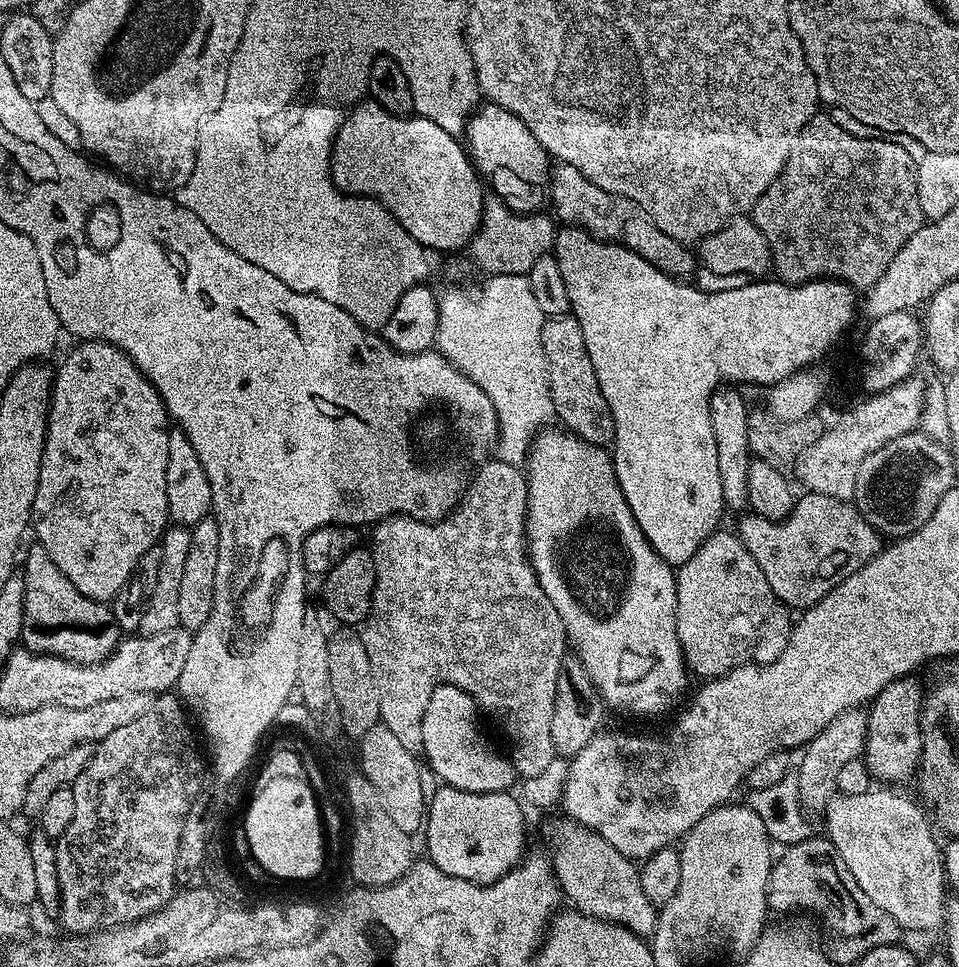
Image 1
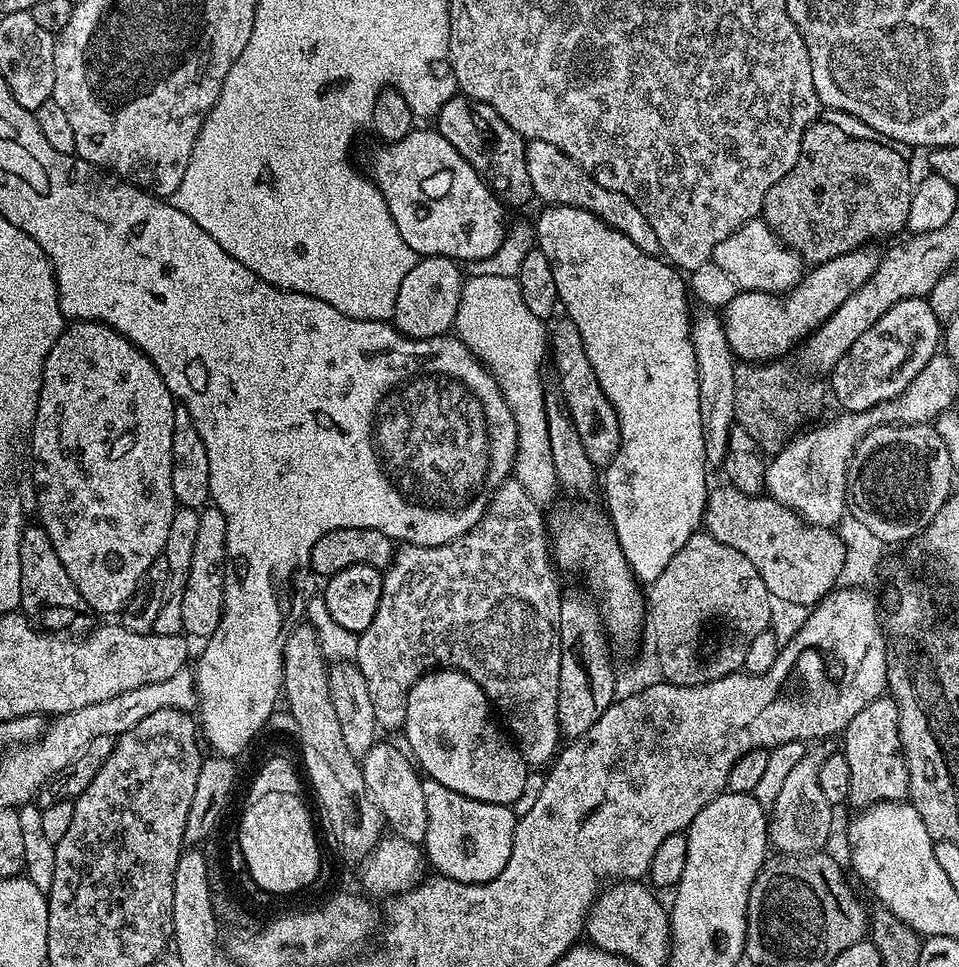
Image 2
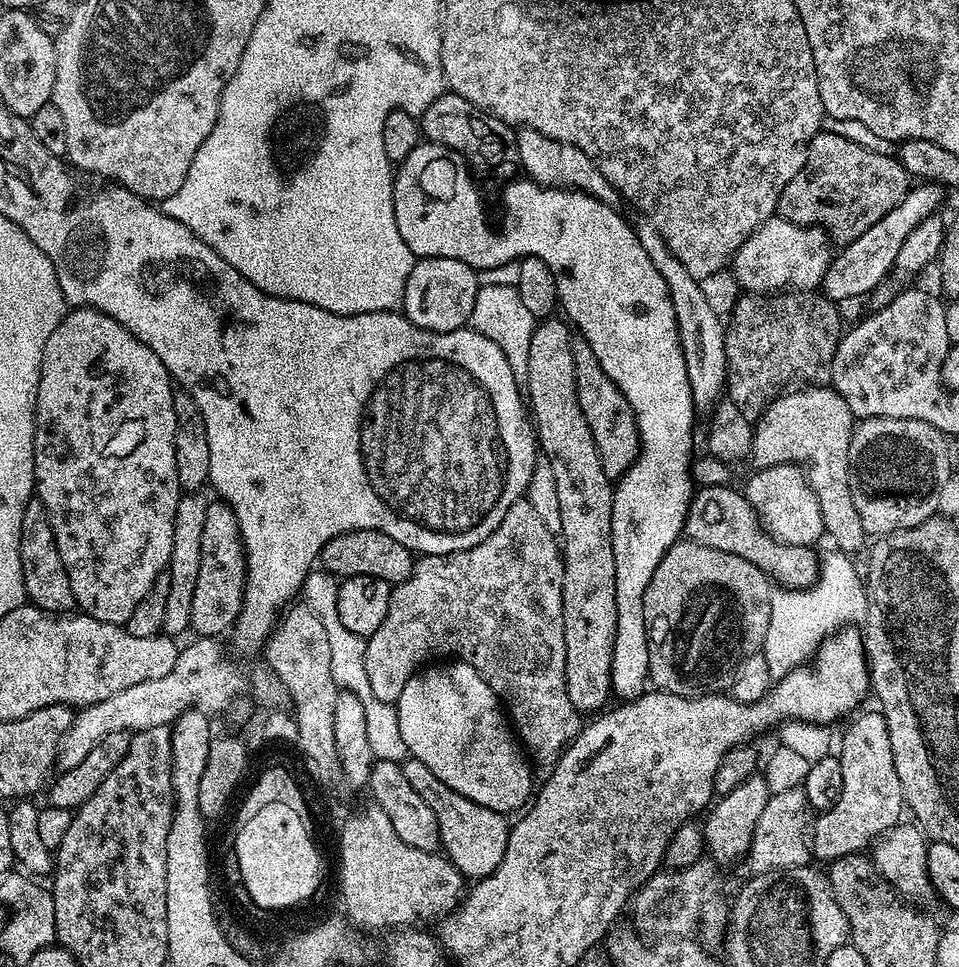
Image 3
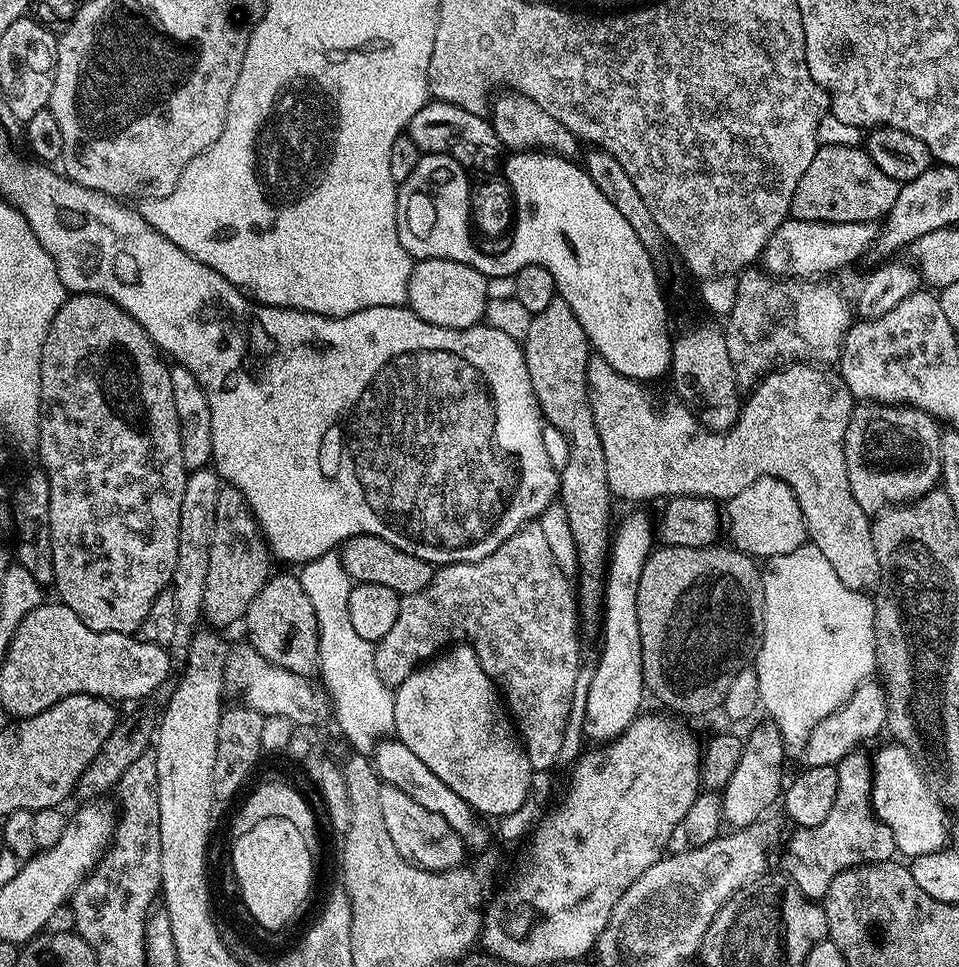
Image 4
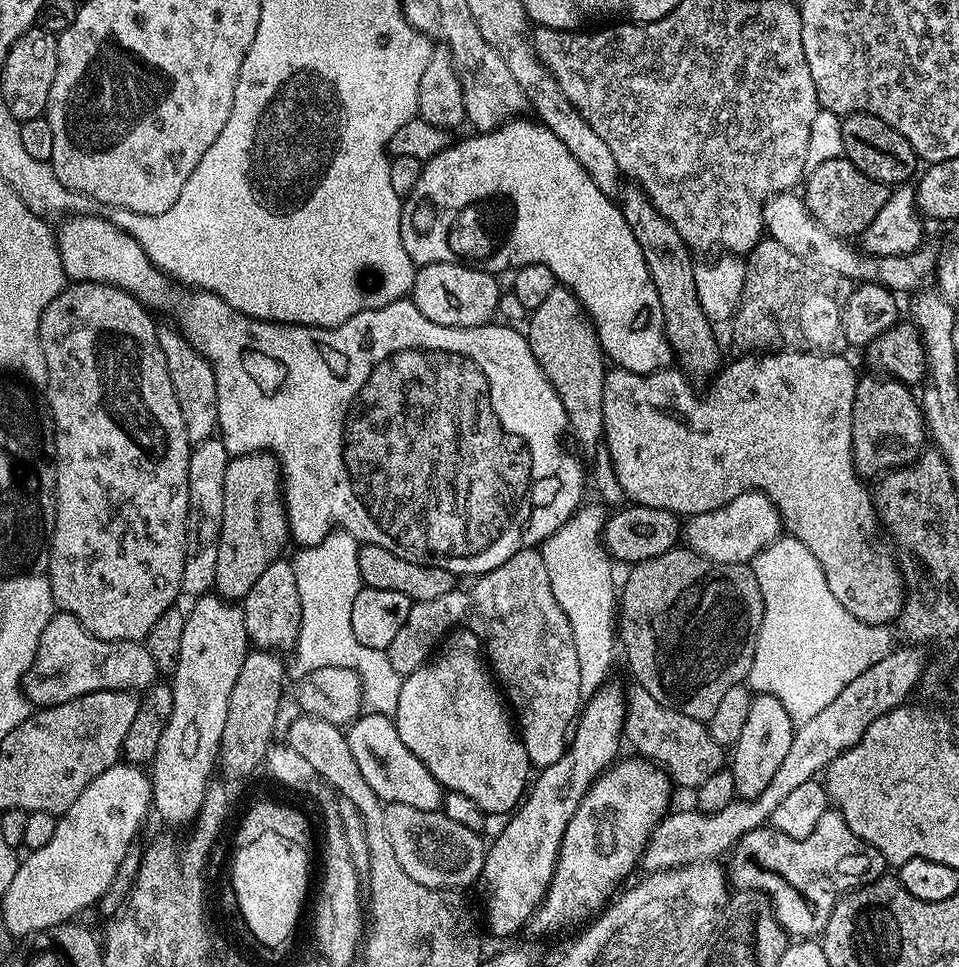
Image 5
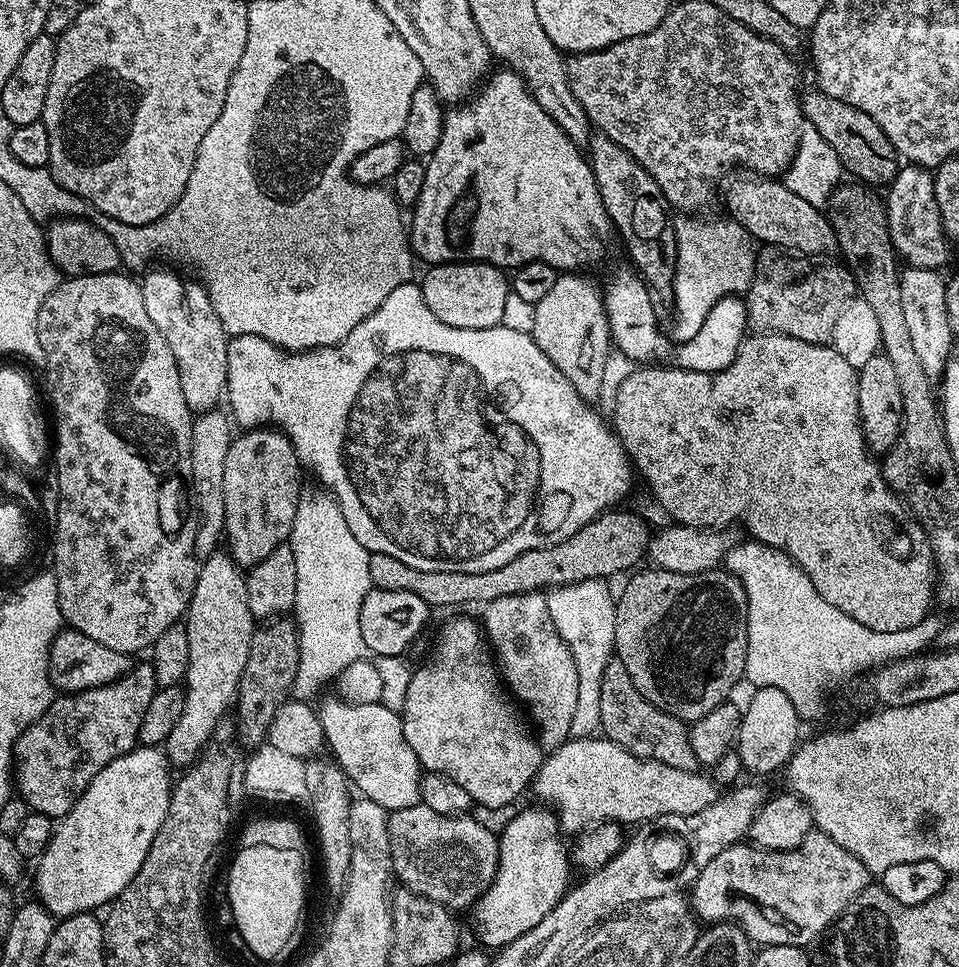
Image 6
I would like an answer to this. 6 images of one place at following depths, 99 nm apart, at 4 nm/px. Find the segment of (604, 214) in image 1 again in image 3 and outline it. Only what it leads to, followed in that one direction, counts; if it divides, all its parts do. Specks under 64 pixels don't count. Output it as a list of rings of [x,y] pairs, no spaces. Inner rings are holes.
[[[520,128],[516,132],[516,145],[520,155],[521,169],[536,183],[543,184],[546,188],[567,188],[577,192],[586,192],[589,196],[594,197],[595,200],[601,200],[604,204],[616,206],[621,203],[620,193],[596,169],[592,160],[586,158],[586,154],[582,154],[582,150],[578,150],[578,146],[558,142],[533,128]]]

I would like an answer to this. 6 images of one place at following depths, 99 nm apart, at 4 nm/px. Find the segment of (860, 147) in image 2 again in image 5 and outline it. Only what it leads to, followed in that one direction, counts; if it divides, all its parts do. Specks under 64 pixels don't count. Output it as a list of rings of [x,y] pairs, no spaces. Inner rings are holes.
[[[844,156],[815,165],[807,173],[803,188],[802,199],[810,214],[814,214],[814,218],[818,218],[826,230],[845,238],[863,237],[864,231],[878,217],[882,206],[886,205],[890,193],[889,185],[862,174],[862,170],[858,170],[858,166],[851,164]]]

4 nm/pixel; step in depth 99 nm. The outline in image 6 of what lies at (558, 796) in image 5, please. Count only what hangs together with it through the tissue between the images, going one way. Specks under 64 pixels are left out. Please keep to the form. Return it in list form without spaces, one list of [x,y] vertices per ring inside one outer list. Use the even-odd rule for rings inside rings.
[[[544,806],[535,807],[528,808],[525,812],[524,809],[517,811],[516,816],[506,826],[506,830],[498,834],[500,853],[496,878],[474,905],[476,936],[485,944],[483,945],[485,949],[499,950],[514,942],[514,938],[522,938],[526,930],[538,926],[538,922],[542,922],[542,918],[546,918],[546,914],[550,914],[550,910],[558,906],[558,902],[570,887],[570,879],[568,880],[570,848],[567,843],[564,845],[565,837],[562,835],[560,823],[556,821],[556,813]]]

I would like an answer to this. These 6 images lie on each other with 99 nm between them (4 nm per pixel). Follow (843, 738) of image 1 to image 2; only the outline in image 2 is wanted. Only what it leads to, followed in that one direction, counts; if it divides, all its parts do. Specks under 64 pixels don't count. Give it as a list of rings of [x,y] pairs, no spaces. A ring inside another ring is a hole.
[[[809,751],[800,762],[783,773],[783,784],[779,787],[775,804],[770,808],[768,821],[768,843],[777,853],[799,856],[819,852],[825,847],[824,839],[832,828],[834,806],[826,794],[822,794],[822,785],[818,782],[821,761],[821,754]]]

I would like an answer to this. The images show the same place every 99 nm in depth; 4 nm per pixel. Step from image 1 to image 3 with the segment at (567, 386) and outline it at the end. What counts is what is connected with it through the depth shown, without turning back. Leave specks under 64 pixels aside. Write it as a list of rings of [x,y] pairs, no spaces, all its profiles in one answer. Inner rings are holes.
[[[573,335],[572,353],[578,406],[582,406],[586,426],[590,426],[590,434],[594,434],[602,470],[606,470],[609,480],[615,482],[634,463],[636,453],[640,451],[640,435],[636,429],[636,419],[618,386],[614,386],[606,370],[602,370],[602,362],[594,358],[594,350],[590,350],[590,342],[586,342],[584,336]]]

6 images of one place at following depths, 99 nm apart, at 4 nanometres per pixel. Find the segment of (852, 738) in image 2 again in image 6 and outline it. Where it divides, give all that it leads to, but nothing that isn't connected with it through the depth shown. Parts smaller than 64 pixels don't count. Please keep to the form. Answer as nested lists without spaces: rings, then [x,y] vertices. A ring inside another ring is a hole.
[[[813,830],[802,846],[785,852],[767,852],[748,842],[722,850],[691,884],[690,903],[701,921],[709,920],[712,926],[731,922],[757,945],[808,946],[835,925],[869,883],[864,863],[825,832]]]

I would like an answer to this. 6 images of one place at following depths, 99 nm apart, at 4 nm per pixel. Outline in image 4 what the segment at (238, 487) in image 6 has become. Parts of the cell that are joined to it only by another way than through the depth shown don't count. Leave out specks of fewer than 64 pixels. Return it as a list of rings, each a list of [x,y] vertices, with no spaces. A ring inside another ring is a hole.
[[[221,486],[218,490],[218,502],[214,513],[214,535],[210,537],[210,567],[206,573],[206,595],[202,597],[204,607],[203,619],[209,620],[211,627],[224,630],[227,624],[239,625],[244,619],[250,602],[254,602],[254,594],[262,590],[268,577],[273,575],[274,557],[268,550],[268,541],[260,533],[258,522],[239,490],[231,486]]]

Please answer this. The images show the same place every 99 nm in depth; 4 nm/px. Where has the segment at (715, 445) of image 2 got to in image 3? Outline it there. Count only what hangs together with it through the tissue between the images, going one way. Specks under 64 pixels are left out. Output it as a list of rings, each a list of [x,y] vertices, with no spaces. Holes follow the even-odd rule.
[[[643,218],[637,221],[634,227],[638,242],[642,250],[650,254],[650,262],[654,262],[654,266],[662,274],[668,287],[670,302],[674,306],[676,329],[680,335],[680,345],[686,362],[686,374],[692,387],[693,405],[700,410],[711,409],[720,402],[728,383],[726,342],[724,341],[725,321],[718,314],[714,314],[714,309],[706,303],[700,282],[690,274],[690,270],[686,270],[686,266],[682,266],[682,262],[678,262],[678,258],[674,258],[662,234],[658,234],[658,226],[654,226],[654,222]]]

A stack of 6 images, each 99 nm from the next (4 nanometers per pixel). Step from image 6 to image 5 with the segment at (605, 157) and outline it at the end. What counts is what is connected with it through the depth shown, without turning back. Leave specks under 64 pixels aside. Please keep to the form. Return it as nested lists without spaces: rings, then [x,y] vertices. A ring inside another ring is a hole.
[[[628,182],[623,185],[618,197],[618,203],[622,214],[626,218],[626,226],[634,230],[634,239],[638,241],[638,247],[642,249],[642,258],[646,258],[646,266],[650,270],[650,278],[654,282],[654,290],[658,290],[658,302],[662,302],[662,318],[668,345],[672,347],[672,355],[678,361],[679,367],[689,377],[708,376],[720,371],[722,359],[720,360],[720,344],[716,341],[716,332],[713,321],[702,310],[702,306],[696,297],[694,286],[693,253],[688,244],[662,218],[662,214],[648,196],[641,190],[640,185]]]

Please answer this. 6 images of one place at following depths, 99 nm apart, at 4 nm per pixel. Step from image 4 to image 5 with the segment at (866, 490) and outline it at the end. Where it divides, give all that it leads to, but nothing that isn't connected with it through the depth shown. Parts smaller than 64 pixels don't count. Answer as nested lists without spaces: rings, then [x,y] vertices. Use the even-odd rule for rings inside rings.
[[[861,375],[856,381],[852,457],[861,477],[879,478],[886,472],[913,464],[920,457],[926,448],[926,429],[917,393],[909,385],[890,375],[871,375]]]

